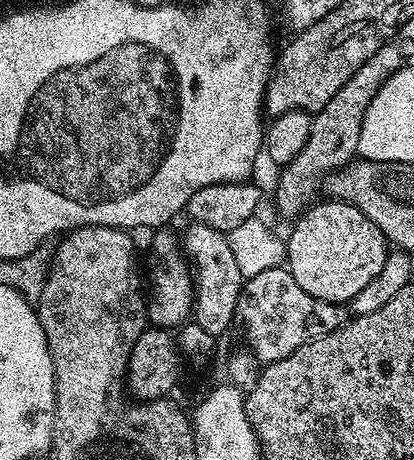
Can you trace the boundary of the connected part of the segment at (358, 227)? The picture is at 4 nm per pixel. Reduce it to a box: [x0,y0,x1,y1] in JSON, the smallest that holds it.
[286,199,386,303]

